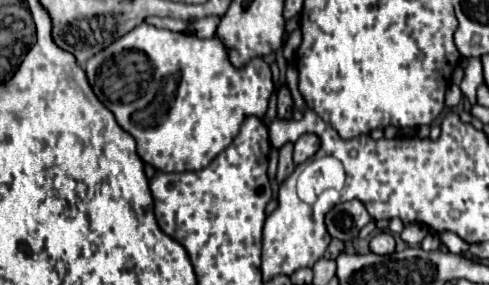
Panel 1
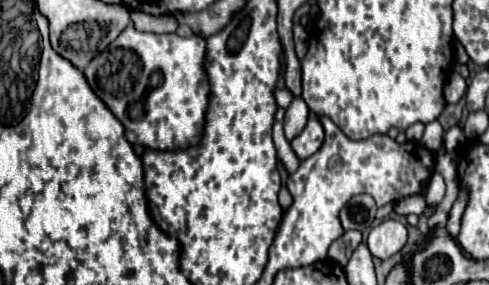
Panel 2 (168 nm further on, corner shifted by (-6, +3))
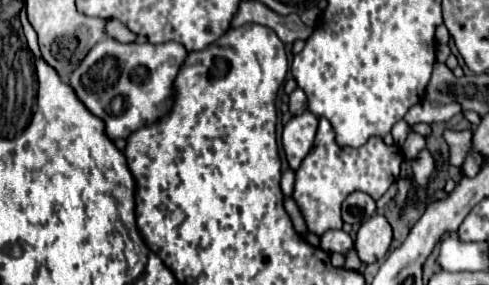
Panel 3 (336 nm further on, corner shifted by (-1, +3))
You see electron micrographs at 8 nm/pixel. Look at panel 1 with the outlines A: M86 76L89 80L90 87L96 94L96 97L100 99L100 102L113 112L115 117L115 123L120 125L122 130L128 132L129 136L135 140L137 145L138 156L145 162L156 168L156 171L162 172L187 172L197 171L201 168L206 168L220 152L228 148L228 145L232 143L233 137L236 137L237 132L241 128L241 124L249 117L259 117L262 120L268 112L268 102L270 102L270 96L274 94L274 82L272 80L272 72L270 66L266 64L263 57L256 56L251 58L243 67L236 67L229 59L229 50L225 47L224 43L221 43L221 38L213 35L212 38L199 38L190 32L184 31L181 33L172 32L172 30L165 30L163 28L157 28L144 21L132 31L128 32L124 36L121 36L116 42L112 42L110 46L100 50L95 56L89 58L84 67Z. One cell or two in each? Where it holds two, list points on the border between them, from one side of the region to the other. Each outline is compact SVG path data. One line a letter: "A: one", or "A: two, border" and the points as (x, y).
A: one

